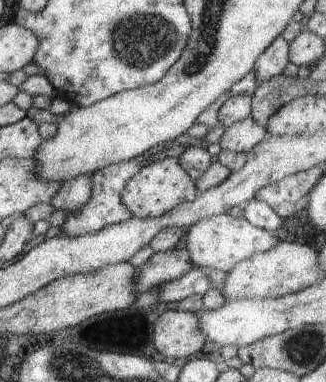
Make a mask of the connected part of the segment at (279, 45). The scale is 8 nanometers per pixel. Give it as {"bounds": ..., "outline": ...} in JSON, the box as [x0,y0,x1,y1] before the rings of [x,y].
{"bounds":[255,36,290,83],"outline":[[[283,36],[276,37],[255,62],[257,83],[265,82],[272,77],[283,74],[285,66],[290,61],[290,44]]]}

